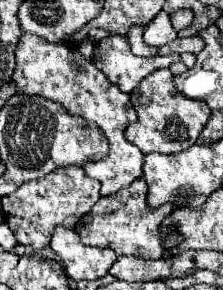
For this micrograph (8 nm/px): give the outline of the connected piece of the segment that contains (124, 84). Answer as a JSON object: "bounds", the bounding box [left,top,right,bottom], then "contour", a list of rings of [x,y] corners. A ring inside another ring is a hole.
{"bounds":[92,35,180,93],"contour":[[[110,35],[96,43],[92,63],[110,79],[110,83],[118,85],[120,91],[130,93],[142,79],[162,67],[170,67],[180,61],[180,55],[156,55],[156,57],[138,57],[130,51],[128,39],[120,35]]]}

